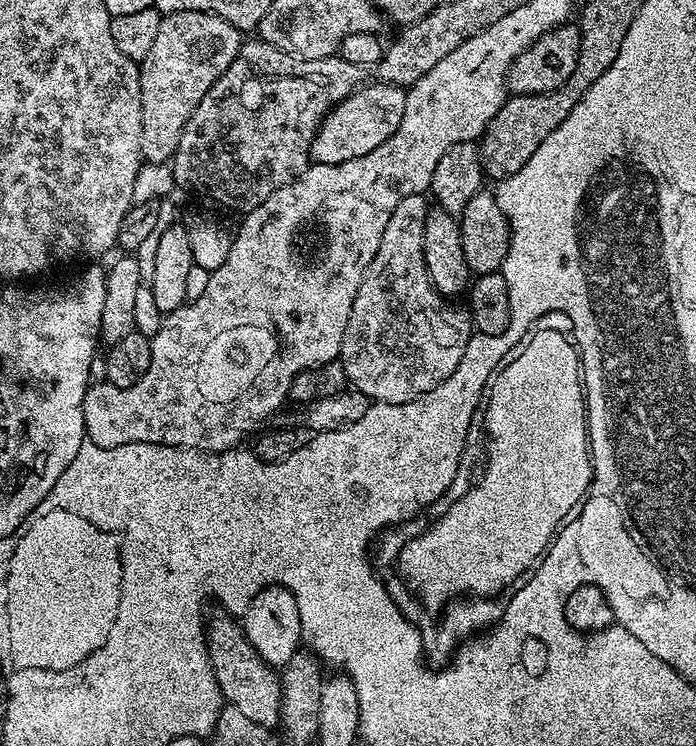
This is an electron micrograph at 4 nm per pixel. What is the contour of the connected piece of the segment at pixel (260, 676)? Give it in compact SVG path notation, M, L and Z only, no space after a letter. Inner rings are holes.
M209 611L206 616L206 639L210 666L214 670L221 697L228 706L239 709L258 726L275 729L280 722L280 677L277 669L256 653L244 633L243 623L233 613L215 611Z

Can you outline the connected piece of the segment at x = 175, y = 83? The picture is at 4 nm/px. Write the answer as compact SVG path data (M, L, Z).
M169 12L161 19L154 43L150 45L146 58L138 64L142 94L142 157L147 163L168 164L171 161L190 114L194 114L198 102L206 98L206 90L210 90L210 86L222 78L226 66L234 62L241 43L239 28L226 22L226 18L209 12Z

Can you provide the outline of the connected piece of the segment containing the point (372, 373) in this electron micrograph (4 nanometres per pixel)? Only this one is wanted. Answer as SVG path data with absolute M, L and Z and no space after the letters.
M424 196L402 198L402 202L398 202L394 214L390 214L390 222L386 222L386 234L382 234L378 254L374 254L374 262L370 262L362 278L362 286L358 286L358 298L354 298L354 306L350 310L339 363L344 366L349 385L372 402L405 404L434 390L446 382L454 370L458 370L458 362L462 362L462 354L466 354L466 346L474 334L471 315L465 309L463 312L455 308L452 305L455 303L441 296L428 277L422 234L429 207L429 201Z

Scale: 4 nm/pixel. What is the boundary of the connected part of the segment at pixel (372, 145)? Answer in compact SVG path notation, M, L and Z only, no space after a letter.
M375 83L357 87L341 104L328 111L312 143L315 163L341 164L357 160L362 154L370 154L370 150L378 150L378 146L398 130L398 122L402 122L402 114L406 114L407 91L398 84Z

